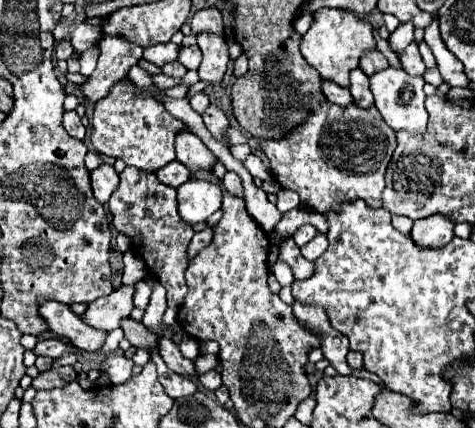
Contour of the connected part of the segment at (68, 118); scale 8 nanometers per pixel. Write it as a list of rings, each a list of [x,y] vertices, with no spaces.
[[[73,109],[73,111],[65,111],[65,115],[63,115],[63,127],[65,127],[65,131],[67,131],[71,137],[83,141],[83,137],[85,137],[85,127],[83,127],[81,117],[77,115],[75,109]]]

